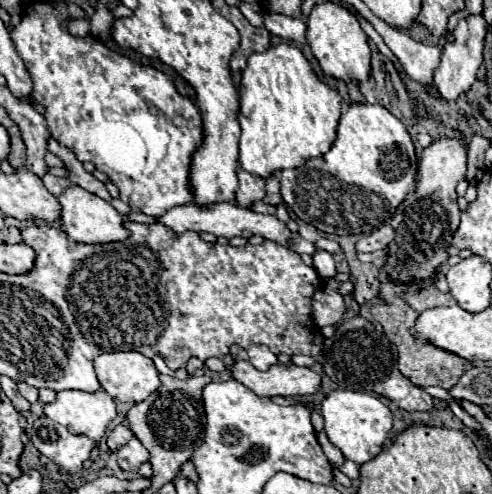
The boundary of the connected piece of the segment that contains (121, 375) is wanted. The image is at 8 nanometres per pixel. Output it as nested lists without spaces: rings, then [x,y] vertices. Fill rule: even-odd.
[[[138,351],[102,353],[94,359],[94,369],[102,389],[118,401],[140,403],[160,387],[152,359]]]

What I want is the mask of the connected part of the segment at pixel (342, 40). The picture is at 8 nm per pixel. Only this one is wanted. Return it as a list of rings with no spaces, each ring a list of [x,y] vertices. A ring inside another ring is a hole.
[[[322,1],[314,5],[308,19],[308,43],[322,71],[342,81],[364,81],[370,77],[370,45],[368,35],[362,31],[356,15],[342,5]]]

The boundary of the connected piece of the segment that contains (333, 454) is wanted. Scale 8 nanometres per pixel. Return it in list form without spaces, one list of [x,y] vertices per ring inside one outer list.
[[[318,433],[318,443],[322,445],[322,449],[324,449],[328,461],[330,461],[334,467],[340,467],[340,465],[346,461],[344,455],[342,455],[342,451],[340,451],[338,447],[334,447],[334,445],[328,441],[328,437],[326,437],[324,433]]]

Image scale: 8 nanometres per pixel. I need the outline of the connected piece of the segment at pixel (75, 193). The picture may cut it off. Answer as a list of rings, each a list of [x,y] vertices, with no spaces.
[[[70,185],[68,189],[62,191],[58,197],[62,205],[62,223],[66,227],[66,233],[72,241],[78,243],[112,243],[112,241],[124,241],[128,237],[128,231],[124,229],[122,221],[124,217],[104,199],[100,199],[94,193],[88,193],[86,189],[78,185]]]

